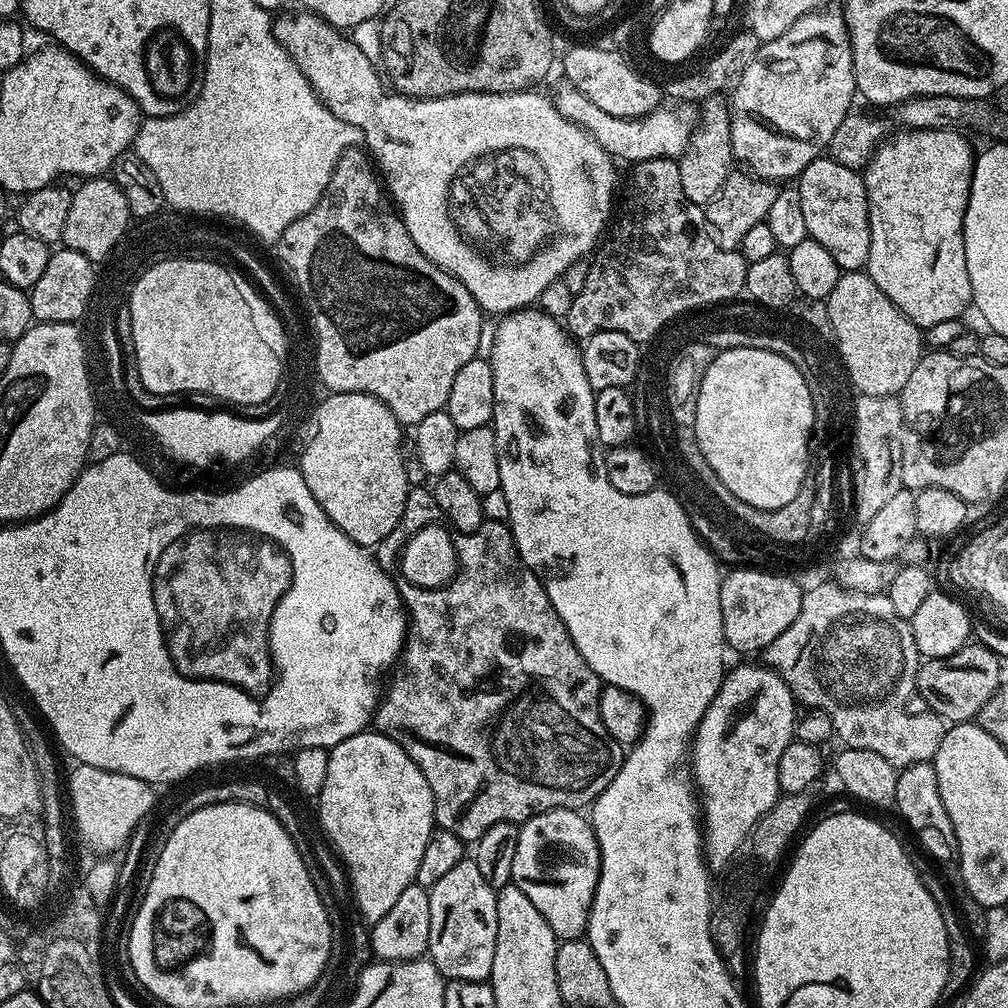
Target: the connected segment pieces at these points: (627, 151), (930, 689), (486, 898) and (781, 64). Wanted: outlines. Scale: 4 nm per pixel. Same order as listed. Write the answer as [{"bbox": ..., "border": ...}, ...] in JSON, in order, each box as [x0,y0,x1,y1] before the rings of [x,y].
[{"bbox":[554,86,698,165],"border":[[[563,86],[554,92],[554,103],[567,120],[582,126],[598,144],[617,161],[629,160],[629,165],[641,164],[643,160],[654,158],[679,158],[688,149],[688,138],[698,123],[698,112],[692,106],[680,106],[675,112],[672,108],[661,106],[645,116],[635,116],[627,120],[614,114],[606,114],[599,106],[594,106],[582,90],[571,86]]]},{"bbox":[916,642,1002,723],"border":[[[970,642],[955,654],[925,661],[916,675],[916,689],[929,709],[949,723],[967,723],[975,719],[1002,683],[999,656],[979,642]]]},{"bbox":[427,858,498,981],"border":[[[466,858],[462,862],[458,862],[458,866],[452,867],[440,881],[434,882],[434,886],[428,889],[428,897],[430,898],[430,942],[428,943],[427,955],[430,957],[434,967],[444,975],[445,981],[487,981],[491,977],[492,967],[494,966],[494,946],[498,942],[498,906],[496,905],[496,893],[497,889],[493,888],[490,882],[486,882],[486,878],[482,878],[482,870],[478,870],[475,859],[472,858]]]},{"bbox":[730,6,857,182],"border":[[[825,6],[819,12],[804,16],[786,34],[761,43],[754,62],[746,66],[746,74],[730,93],[732,117],[732,154],[753,177],[773,182],[788,182],[799,177],[810,162],[821,159],[820,152],[829,147],[834,130],[842,126],[842,118],[853,111],[852,99],[857,99],[856,79],[852,65],[852,43],[848,40],[848,23],[839,7]]]}]

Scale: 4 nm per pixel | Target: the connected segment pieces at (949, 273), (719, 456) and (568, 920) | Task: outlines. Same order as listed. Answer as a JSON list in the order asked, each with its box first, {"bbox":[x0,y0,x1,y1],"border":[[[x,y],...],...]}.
[{"bbox":[862,126,974,330],"border":[[[948,126],[900,130],[897,136],[889,135],[881,143],[862,172],[870,214],[867,274],[878,282],[878,290],[921,330],[950,318],[961,319],[972,304],[964,249],[964,215],[972,185],[974,151],[967,138],[958,132],[961,131]]]},{"bbox":[700,348,814,510],"border":[[[752,348],[722,356],[703,381],[700,444],[723,477],[724,488],[762,510],[786,506],[810,469],[814,406],[802,372],[778,353]]]},{"bbox":[511,808,600,940],"border":[[[555,808],[530,817],[519,825],[518,850],[514,850],[511,883],[534,902],[538,914],[550,922],[550,930],[560,940],[585,935],[588,909],[600,877],[600,847],[591,823],[580,816],[571,808]]]}]

